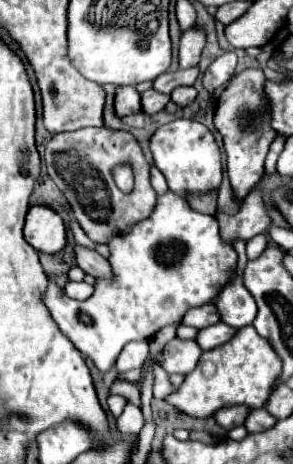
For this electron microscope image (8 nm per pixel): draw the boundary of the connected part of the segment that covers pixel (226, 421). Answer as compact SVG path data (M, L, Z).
M225 407L225 409L219 409L213 415L213 419L217 421L219 427L223 427L225 431L231 431L233 427L243 425L247 413L249 413L249 407Z

